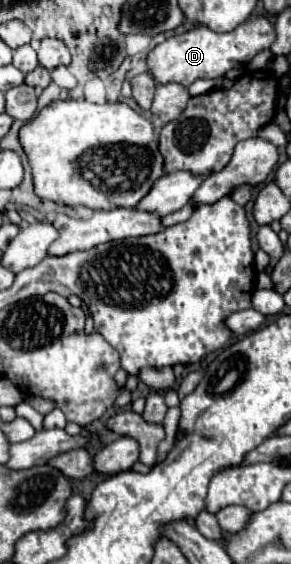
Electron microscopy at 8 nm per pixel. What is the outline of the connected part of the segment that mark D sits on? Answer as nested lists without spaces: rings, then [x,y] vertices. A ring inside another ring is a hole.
[[[249,17],[237,29],[229,33],[215,33],[207,25],[197,25],[187,33],[169,37],[159,43],[147,57],[149,71],[157,79],[157,83],[177,81],[189,87],[195,79],[217,79],[223,77],[229,69],[245,67],[259,51],[269,49],[275,41],[275,27],[267,17]]]

